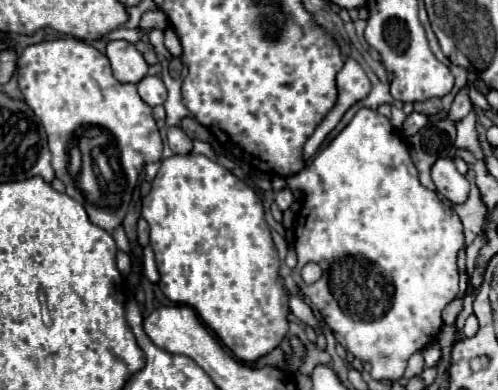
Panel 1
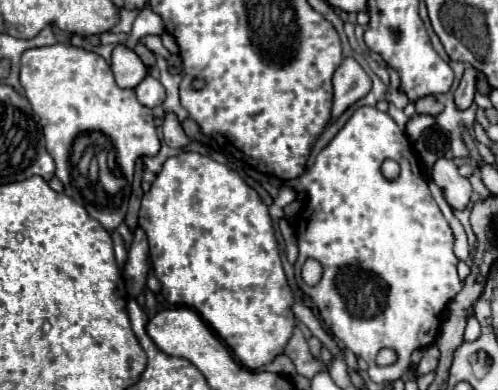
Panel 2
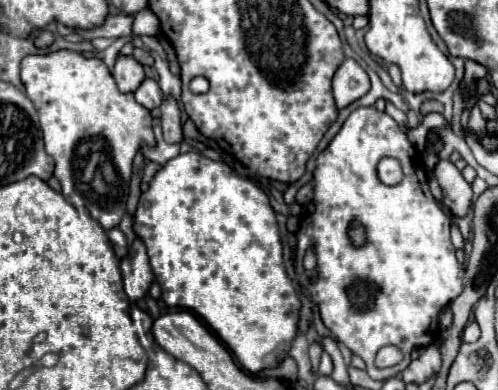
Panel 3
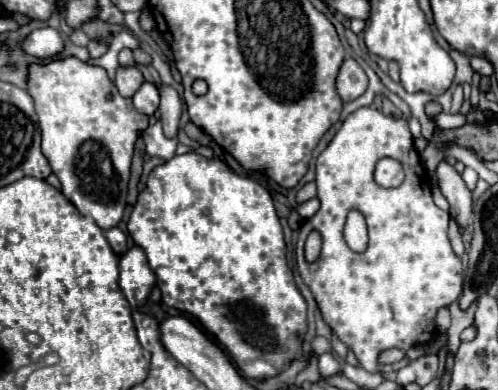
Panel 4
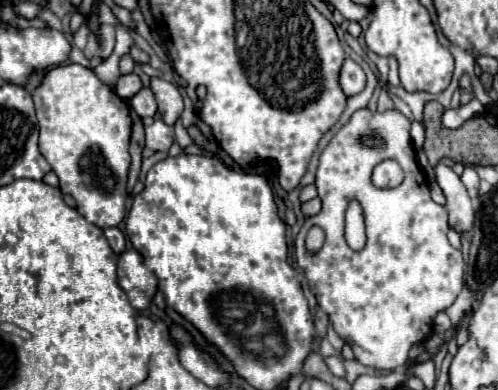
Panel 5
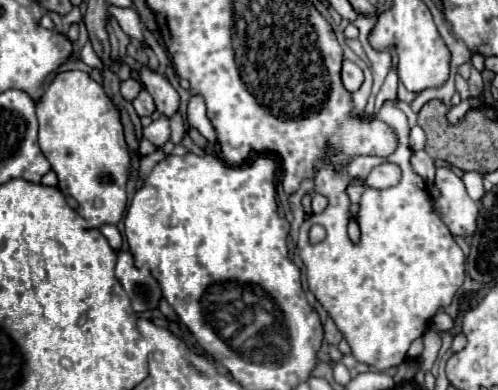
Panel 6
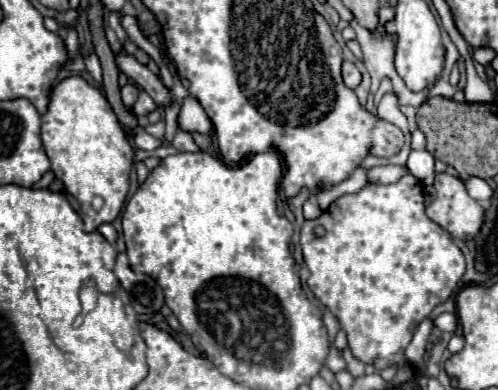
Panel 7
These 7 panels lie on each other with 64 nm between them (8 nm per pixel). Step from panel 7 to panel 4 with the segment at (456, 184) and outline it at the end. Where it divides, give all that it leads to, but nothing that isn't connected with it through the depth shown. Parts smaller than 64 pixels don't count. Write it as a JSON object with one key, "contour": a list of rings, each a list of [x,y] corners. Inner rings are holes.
{"contour":[[[440,162],[436,168],[436,178],[442,194],[450,204],[450,216],[460,228],[466,228],[472,216],[472,194],[466,188],[462,176],[448,162]]]}

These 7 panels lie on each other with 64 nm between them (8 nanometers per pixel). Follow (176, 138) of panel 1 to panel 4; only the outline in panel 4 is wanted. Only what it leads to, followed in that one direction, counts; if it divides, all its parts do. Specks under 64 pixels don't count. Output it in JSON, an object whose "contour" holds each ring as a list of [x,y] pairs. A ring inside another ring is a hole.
{"contour":[[[158,84],[158,92],[160,92],[160,108],[158,110],[160,110],[160,122],[164,126],[164,132],[166,132],[166,136],[176,136],[178,122],[182,116],[182,100],[172,86]]]}

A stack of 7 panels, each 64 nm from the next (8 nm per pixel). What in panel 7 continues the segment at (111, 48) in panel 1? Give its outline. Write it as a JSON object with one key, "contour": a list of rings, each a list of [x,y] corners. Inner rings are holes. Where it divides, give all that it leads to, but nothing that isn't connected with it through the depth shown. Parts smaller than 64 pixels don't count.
{"contour":[[[126,84],[126,86],[120,90],[120,94],[122,94],[124,106],[126,106],[126,108],[132,108],[134,102],[136,102],[136,96],[138,96],[138,88],[136,88],[134,84]]]}

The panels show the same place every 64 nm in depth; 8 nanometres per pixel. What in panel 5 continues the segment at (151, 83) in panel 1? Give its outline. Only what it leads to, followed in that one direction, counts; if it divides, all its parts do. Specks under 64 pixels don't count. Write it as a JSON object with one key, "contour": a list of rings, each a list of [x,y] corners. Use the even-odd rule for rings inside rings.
{"contour":[[[142,88],[134,98],[132,98],[132,106],[136,110],[136,114],[140,118],[146,116],[154,116],[156,114],[156,100],[154,100],[154,92],[150,88]]]}

